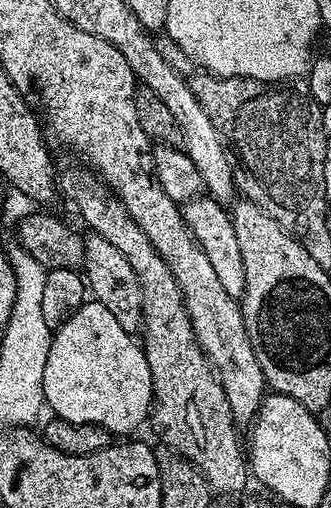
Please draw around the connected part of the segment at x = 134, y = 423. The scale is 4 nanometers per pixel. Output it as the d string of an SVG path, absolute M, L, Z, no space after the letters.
M94 301L84 302L83 307L54 332L43 378L46 406L50 410L52 407L55 410L52 412L66 423L92 423L104 427L115 437L130 436L127 435L130 431L137 430L146 419L148 422L153 411L149 365L143 356L142 346L131 339L134 339L132 332L121 329L105 305Z

